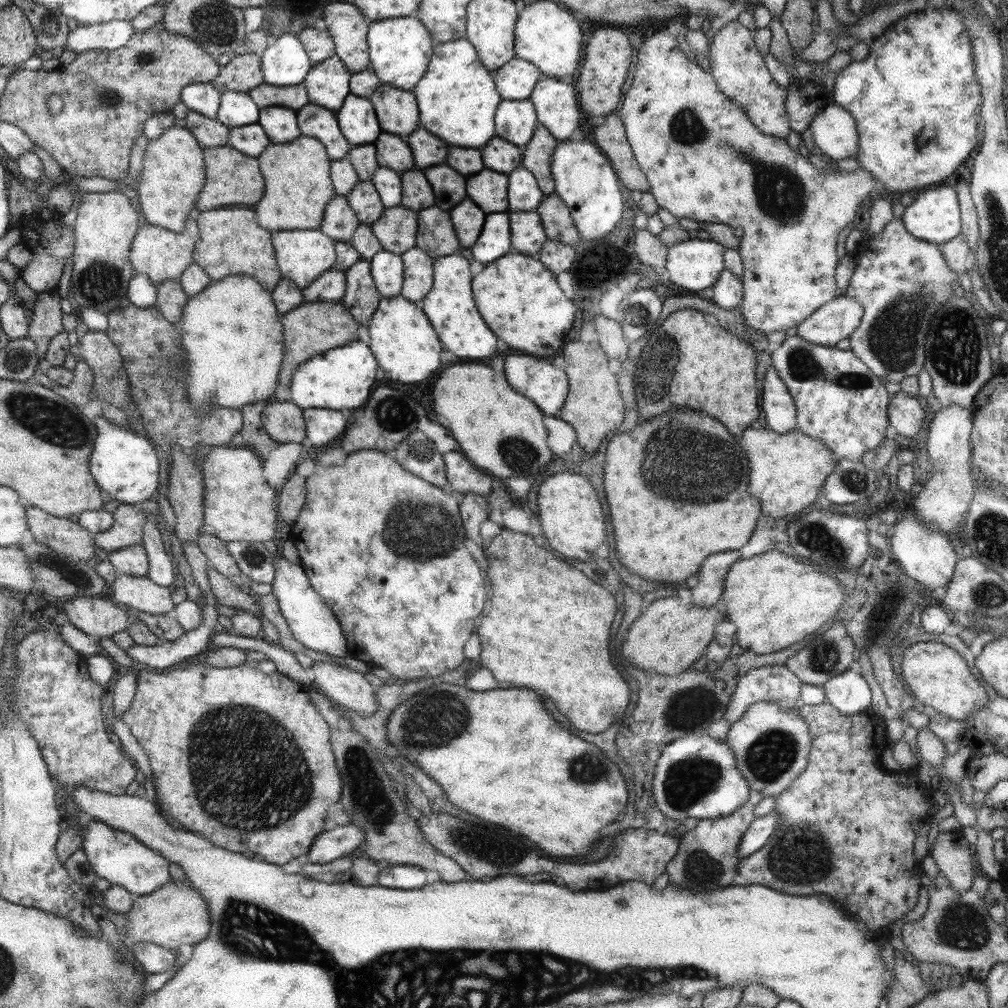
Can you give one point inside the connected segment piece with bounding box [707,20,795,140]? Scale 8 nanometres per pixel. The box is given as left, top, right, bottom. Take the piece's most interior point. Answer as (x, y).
(739, 69)

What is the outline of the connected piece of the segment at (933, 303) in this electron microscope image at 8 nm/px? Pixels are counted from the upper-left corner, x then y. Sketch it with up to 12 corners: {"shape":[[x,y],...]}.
{"shape":[[902,220],[853,250],[849,350],[916,376],[957,274]]}

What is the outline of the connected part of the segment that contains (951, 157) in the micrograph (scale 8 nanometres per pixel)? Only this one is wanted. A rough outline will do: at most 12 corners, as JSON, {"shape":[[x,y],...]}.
{"shape":[[901,16],[836,73],[859,169],[931,188],[977,146],[972,40]]}

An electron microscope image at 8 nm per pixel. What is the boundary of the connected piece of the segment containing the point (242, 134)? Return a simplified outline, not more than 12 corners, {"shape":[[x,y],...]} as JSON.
{"shape":[[258,123],[230,129],[228,145],[258,158],[270,143]]}

